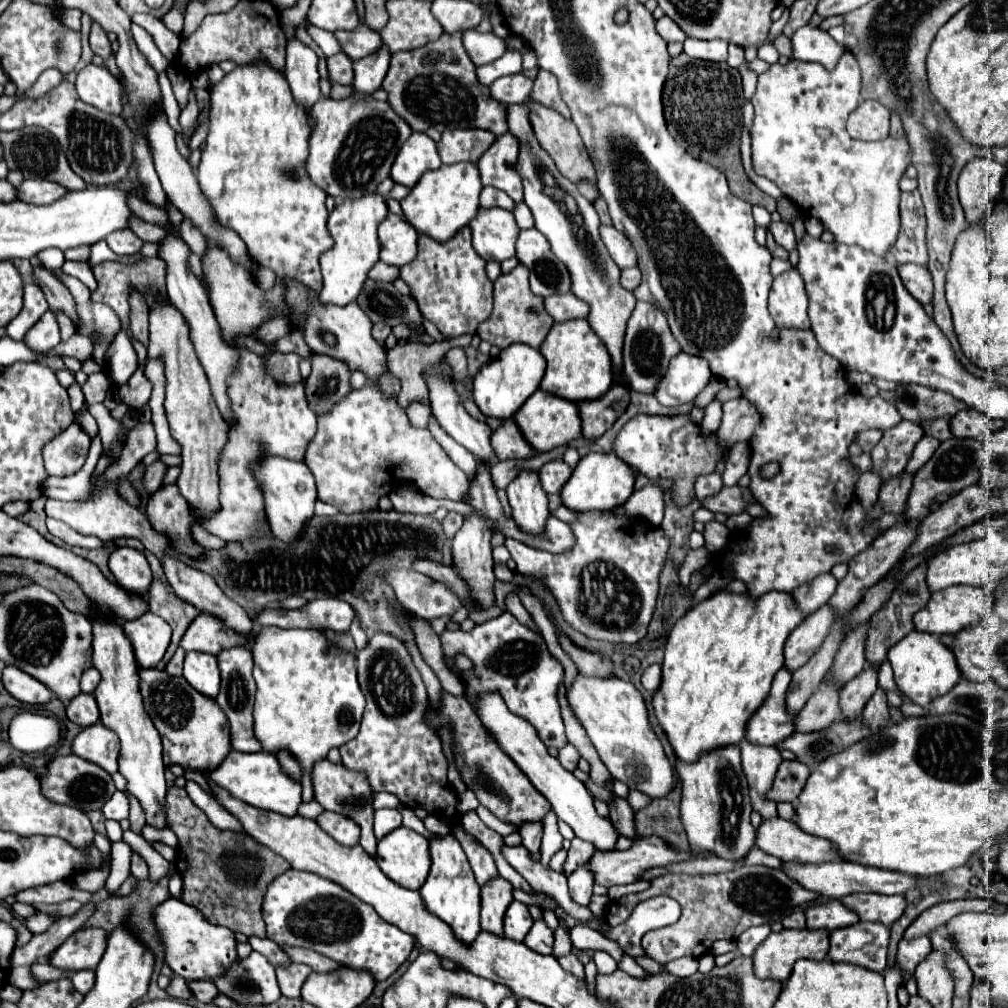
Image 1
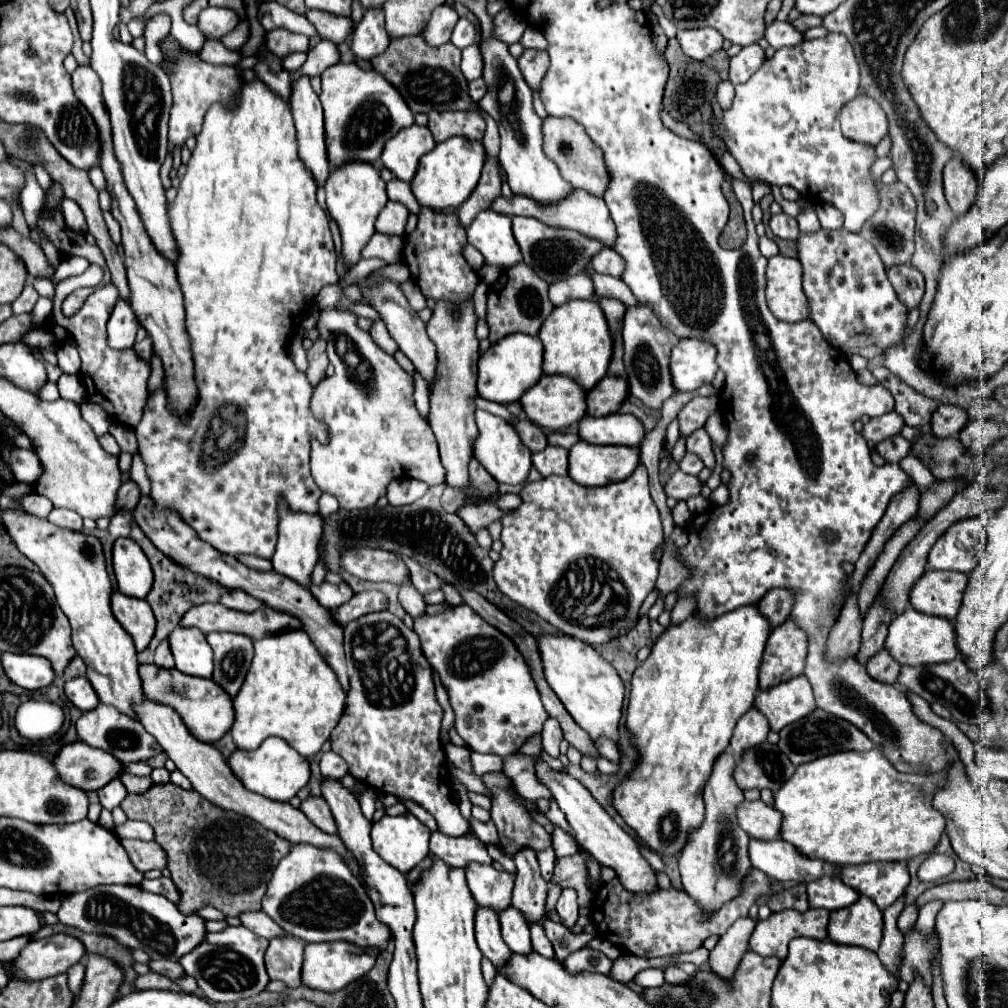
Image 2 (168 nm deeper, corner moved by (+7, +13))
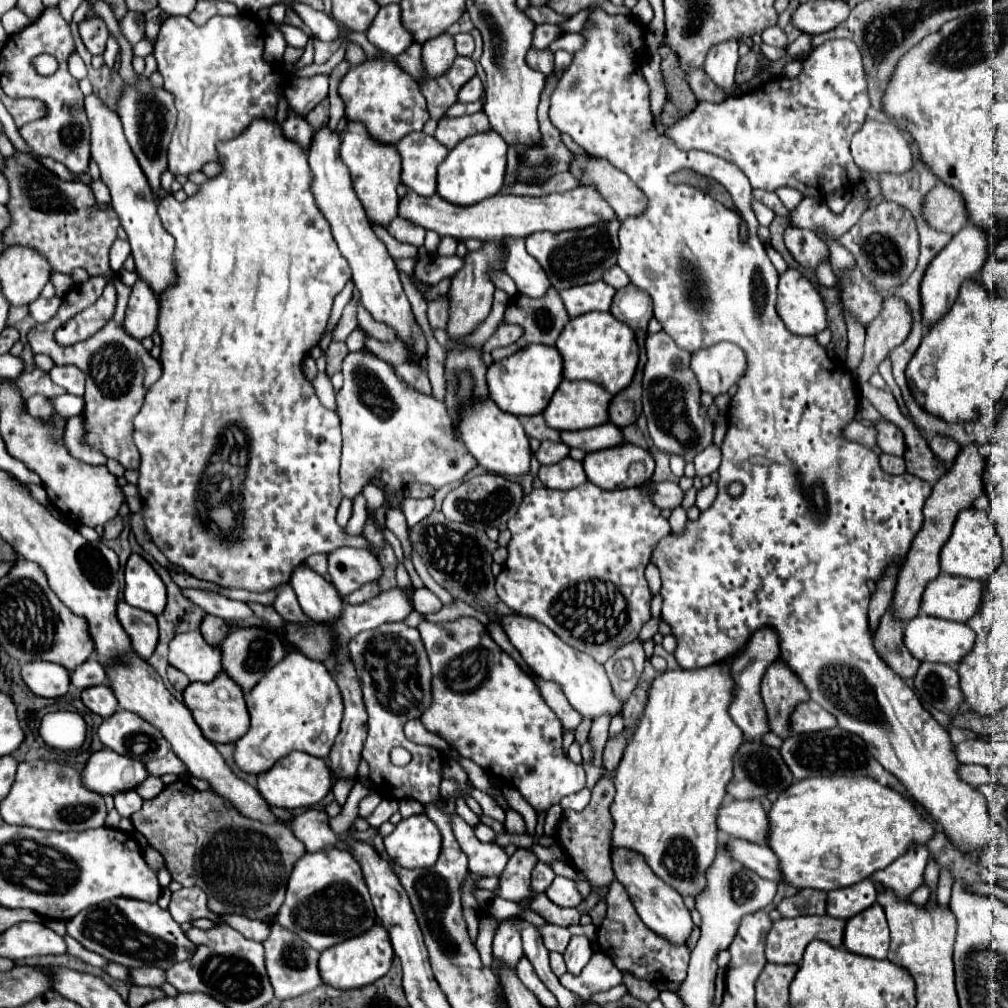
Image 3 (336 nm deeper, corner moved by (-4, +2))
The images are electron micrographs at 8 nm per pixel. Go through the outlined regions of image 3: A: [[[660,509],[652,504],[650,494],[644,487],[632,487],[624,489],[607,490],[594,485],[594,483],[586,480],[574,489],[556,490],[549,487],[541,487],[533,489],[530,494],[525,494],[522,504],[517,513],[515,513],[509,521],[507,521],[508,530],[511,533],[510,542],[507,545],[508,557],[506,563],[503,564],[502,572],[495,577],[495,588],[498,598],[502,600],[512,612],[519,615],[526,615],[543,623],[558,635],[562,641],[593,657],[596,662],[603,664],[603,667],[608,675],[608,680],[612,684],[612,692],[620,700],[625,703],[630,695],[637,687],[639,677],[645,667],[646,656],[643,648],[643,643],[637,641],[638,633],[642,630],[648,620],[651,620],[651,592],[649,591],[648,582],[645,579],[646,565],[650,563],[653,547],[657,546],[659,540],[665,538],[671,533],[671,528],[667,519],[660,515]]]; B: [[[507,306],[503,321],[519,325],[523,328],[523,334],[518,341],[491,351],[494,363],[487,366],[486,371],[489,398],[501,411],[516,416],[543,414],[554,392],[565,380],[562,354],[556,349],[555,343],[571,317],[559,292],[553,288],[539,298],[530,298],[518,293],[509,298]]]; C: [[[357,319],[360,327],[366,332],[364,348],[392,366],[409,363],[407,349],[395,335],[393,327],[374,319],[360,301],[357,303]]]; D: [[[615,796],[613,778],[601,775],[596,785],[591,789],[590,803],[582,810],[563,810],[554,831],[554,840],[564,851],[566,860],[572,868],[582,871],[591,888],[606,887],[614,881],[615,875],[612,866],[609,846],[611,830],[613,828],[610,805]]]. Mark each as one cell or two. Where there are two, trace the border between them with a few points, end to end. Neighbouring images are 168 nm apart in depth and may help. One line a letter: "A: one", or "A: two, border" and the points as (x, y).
A: two, border (636, 640), (620, 646), (602, 663)
B: two, border (554, 346), (551, 344), (532, 343), (504, 358), (494, 360)
C: two, border (366, 333), (380, 341), (389, 341), (394, 337), (396, 338)
D: one

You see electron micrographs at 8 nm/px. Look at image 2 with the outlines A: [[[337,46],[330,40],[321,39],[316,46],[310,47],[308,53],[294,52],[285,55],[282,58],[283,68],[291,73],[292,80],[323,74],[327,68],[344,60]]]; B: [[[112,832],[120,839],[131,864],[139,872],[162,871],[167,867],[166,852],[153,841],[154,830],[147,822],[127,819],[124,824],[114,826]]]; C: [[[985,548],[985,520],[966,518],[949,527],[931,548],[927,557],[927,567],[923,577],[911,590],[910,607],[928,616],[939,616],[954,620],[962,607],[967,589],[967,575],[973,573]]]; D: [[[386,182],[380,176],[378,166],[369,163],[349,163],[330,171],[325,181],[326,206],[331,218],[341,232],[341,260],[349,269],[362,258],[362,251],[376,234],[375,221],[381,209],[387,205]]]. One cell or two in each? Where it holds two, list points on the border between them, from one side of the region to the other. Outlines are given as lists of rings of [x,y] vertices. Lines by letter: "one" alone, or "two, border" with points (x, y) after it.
A: two, border (307, 53), (306, 59), (301, 66), (291, 73)
B: two, border (120, 839), (137, 838), (152, 840)
C: two, border (926, 569), (950, 569), (968, 574)
D: one

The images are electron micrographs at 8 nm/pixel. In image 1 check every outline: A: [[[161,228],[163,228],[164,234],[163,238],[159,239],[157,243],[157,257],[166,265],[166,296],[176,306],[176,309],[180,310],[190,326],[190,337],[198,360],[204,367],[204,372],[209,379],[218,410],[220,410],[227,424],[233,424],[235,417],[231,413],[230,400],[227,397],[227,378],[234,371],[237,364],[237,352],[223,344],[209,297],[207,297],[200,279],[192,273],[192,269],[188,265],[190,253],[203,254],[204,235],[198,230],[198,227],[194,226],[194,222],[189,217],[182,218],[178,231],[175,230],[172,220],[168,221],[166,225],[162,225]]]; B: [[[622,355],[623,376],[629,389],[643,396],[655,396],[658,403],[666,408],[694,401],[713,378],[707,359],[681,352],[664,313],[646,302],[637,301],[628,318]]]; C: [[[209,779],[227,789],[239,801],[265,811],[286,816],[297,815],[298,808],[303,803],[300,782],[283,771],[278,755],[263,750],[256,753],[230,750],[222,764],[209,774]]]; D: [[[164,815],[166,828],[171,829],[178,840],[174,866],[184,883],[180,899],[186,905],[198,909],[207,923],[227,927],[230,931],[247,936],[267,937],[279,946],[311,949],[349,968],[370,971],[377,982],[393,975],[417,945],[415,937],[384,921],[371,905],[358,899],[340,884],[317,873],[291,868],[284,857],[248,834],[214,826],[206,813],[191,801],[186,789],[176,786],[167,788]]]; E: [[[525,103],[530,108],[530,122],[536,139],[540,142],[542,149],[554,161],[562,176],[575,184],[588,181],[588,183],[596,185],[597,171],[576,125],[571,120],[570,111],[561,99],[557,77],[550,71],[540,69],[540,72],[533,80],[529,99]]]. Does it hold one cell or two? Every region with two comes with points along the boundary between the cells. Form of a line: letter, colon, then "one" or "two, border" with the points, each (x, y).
A: two, border (178, 231), (181, 238), (193, 251)
B: two, border (680, 353), (669, 361), (664, 375), (657, 384), (655, 395)
C: one
D: two, border (290, 868), (282, 872), (267, 887), (263, 897), (261, 911), (265, 936)
E: two, border (529, 98), (546, 107), (553, 108), (570, 119)

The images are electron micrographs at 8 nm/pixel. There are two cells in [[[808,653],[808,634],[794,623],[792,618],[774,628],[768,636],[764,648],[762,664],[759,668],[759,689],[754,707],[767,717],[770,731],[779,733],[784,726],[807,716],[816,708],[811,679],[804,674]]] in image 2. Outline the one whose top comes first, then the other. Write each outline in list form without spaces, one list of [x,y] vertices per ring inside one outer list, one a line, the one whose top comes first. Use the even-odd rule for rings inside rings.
[[[792,618],[774,628],[768,636],[759,668],[759,689],[766,690],[804,674],[807,653],[808,634]]]
[[[801,674],[758,691],[753,706],[767,717],[770,731],[779,733],[784,726],[801,720],[816,708],[810,681],[807,675]]]

